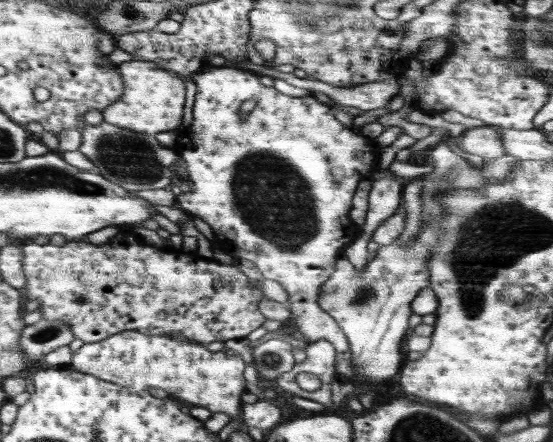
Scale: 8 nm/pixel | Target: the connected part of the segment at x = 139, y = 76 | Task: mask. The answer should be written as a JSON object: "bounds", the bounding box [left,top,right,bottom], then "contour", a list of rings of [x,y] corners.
{"bounds":[102,62,187,136],"contour":[[[125,62],[119,64],[117,70],[123,81],[123,94],[117,102],[102,111],[105,122],[154,136],[158,132],[173,130],[181,124],[187,90],[179,78],[149,62]]]}

